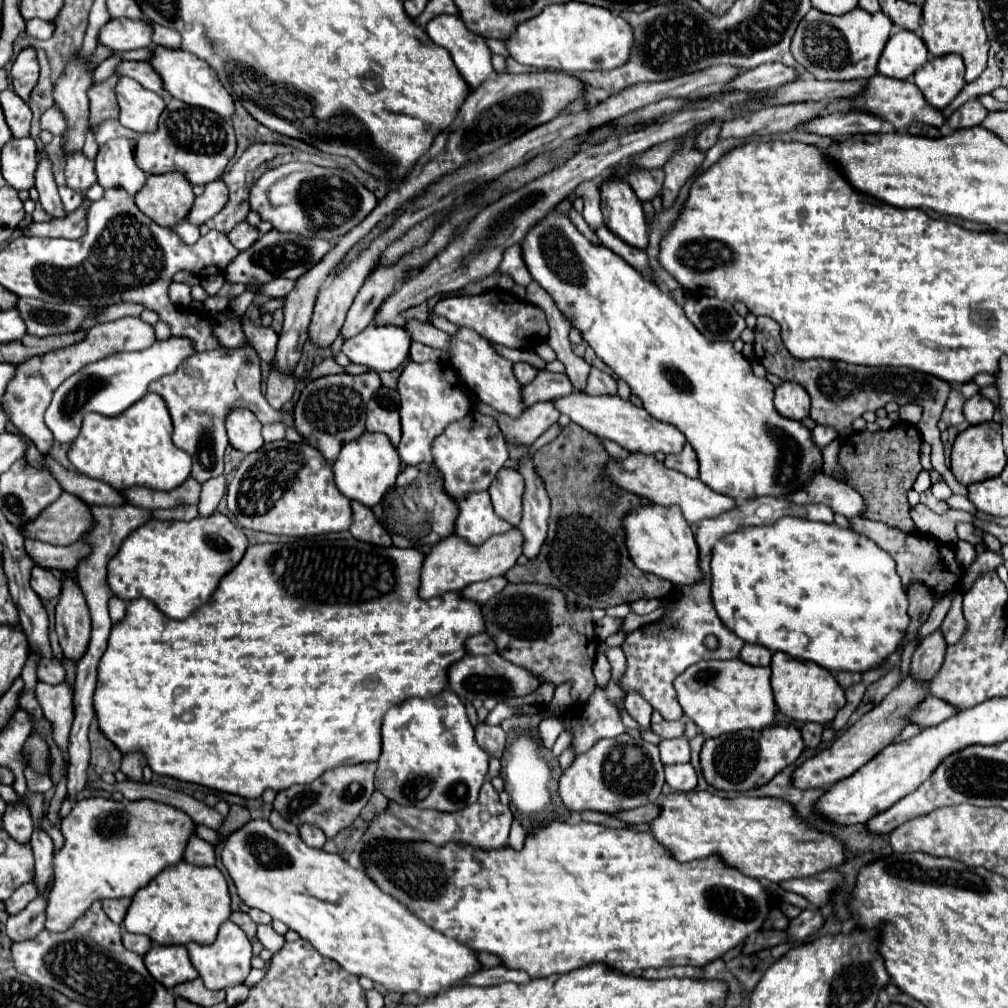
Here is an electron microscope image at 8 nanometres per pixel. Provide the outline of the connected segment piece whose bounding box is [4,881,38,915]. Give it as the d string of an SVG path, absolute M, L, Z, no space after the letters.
M34 881L22 885L18 891L12 893L10 899L4 901L4 905L6 905L6 913L8 913L8 915L16 915L16 913L20 913L32 899L36 899L36 895L38 895L38 891L36 891Z

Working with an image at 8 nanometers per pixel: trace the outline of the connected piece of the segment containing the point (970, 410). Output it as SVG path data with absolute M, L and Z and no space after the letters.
M974 395L964 403L964 417L970 425L978 425L992 419L994 411L996 411L994 403L982 395Z

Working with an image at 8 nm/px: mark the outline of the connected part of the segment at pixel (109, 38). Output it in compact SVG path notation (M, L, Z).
M110 19L106 25L100 27L98 41L112 49L112 51L130 51L152 45L150 25L144 21L132 19Z

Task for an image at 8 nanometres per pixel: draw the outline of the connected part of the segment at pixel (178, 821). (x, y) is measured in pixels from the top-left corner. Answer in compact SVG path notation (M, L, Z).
M88 797L74 805L70 815L60 821L64 845L54 851L54 887L46 905L46 929L68 931L94 901L132 897L162 869L182 861L182 851L190 835L194 835L192 819L170 805L156 801L112 801L104 797Z

